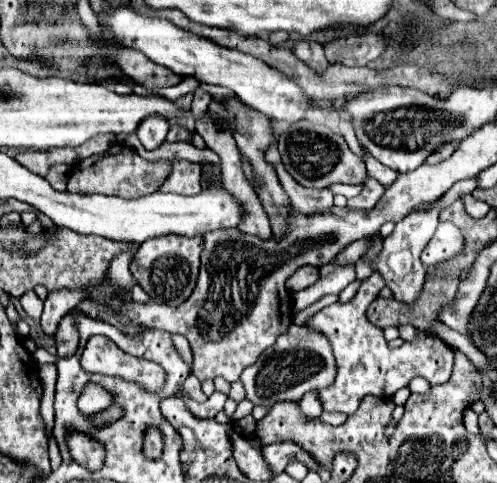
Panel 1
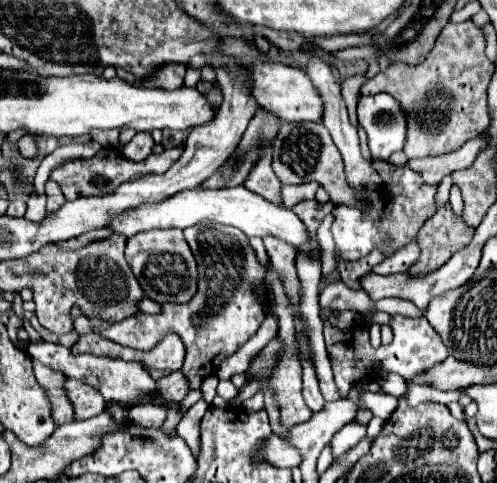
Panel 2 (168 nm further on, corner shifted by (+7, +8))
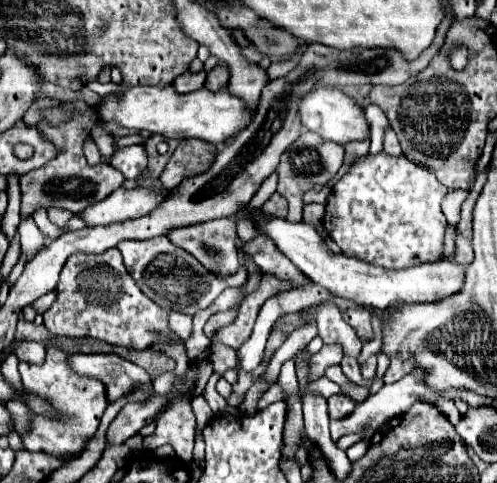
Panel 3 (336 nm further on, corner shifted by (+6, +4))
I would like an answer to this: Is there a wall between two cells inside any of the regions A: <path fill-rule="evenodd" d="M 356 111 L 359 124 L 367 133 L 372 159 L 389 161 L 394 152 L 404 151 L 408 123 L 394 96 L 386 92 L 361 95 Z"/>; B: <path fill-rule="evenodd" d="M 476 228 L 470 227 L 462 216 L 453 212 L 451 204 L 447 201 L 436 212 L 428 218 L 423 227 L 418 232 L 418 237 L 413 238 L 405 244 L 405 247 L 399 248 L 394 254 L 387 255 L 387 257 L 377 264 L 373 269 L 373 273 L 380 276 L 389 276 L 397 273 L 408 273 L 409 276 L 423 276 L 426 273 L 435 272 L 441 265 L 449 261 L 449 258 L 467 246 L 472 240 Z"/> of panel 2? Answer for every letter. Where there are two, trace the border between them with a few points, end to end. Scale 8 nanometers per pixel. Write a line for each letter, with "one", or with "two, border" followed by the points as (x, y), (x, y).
A: one
B: two, border (418, 237), (417, 242), (420, 253), (408, 268), (408, 272)

